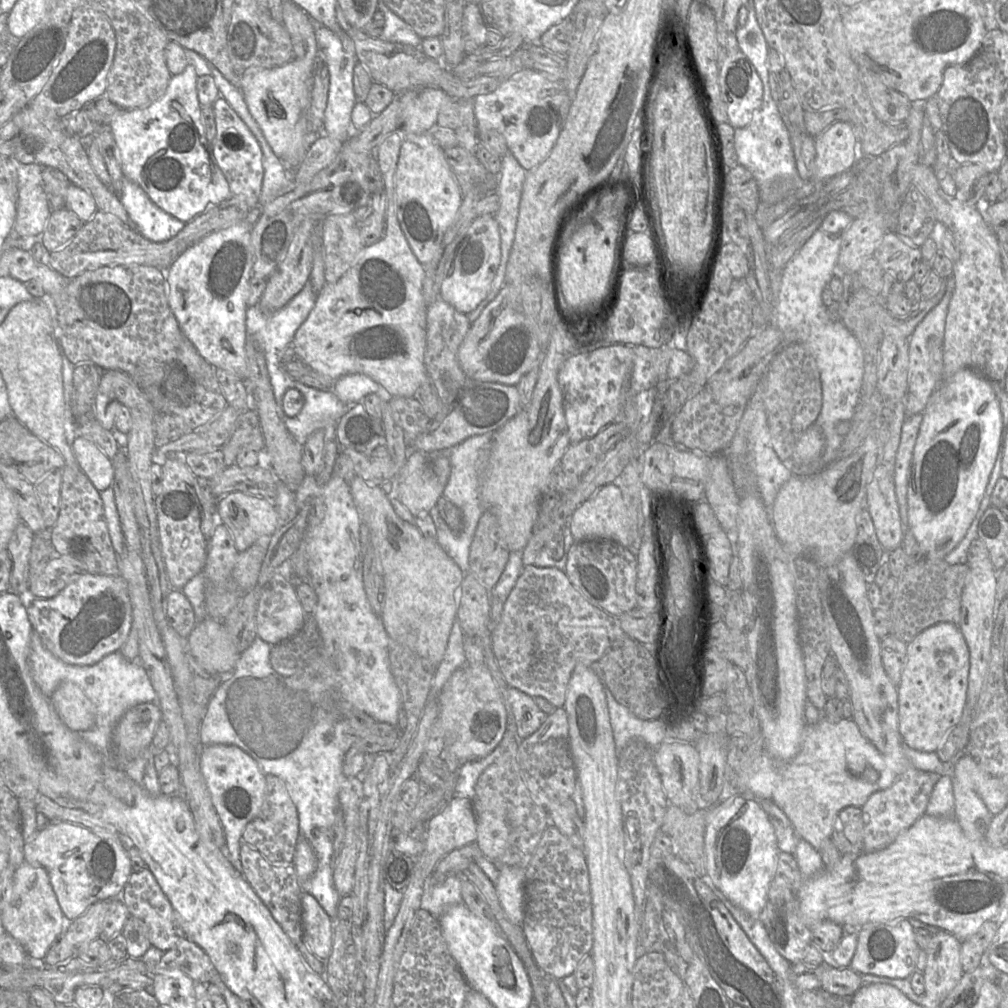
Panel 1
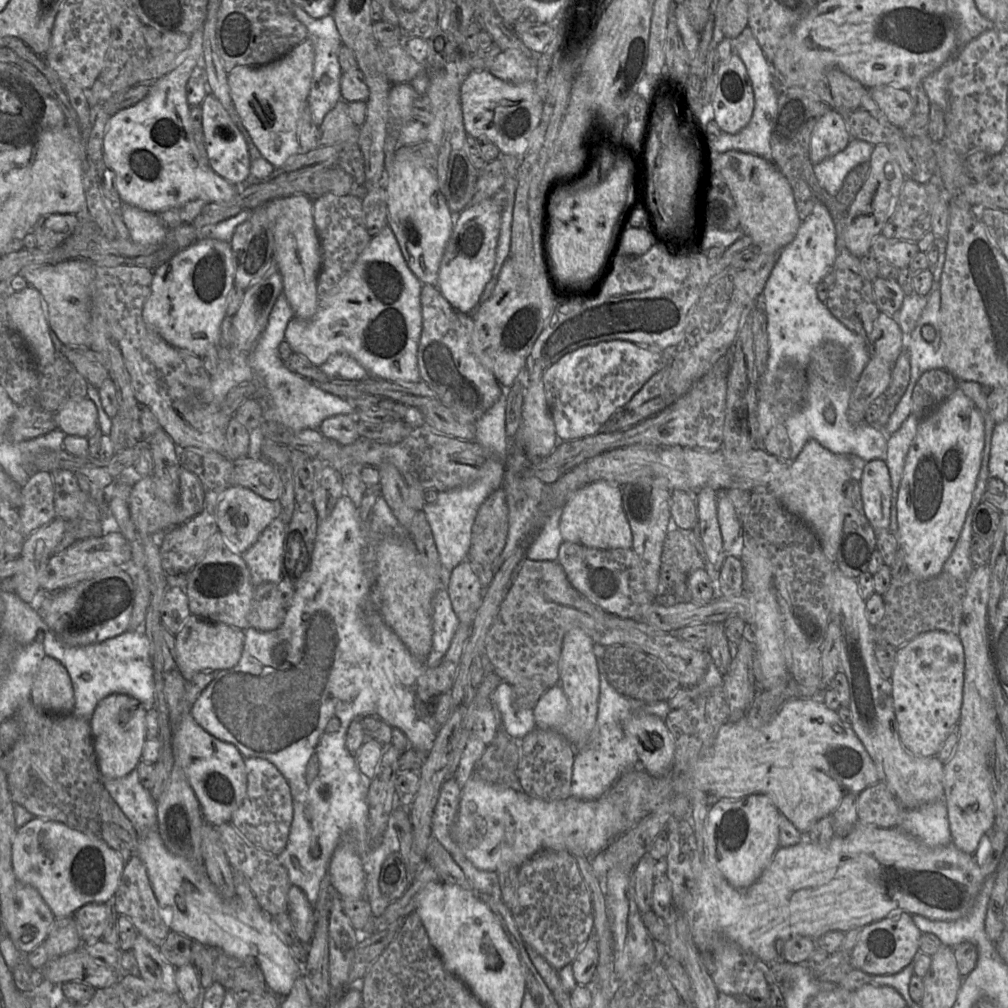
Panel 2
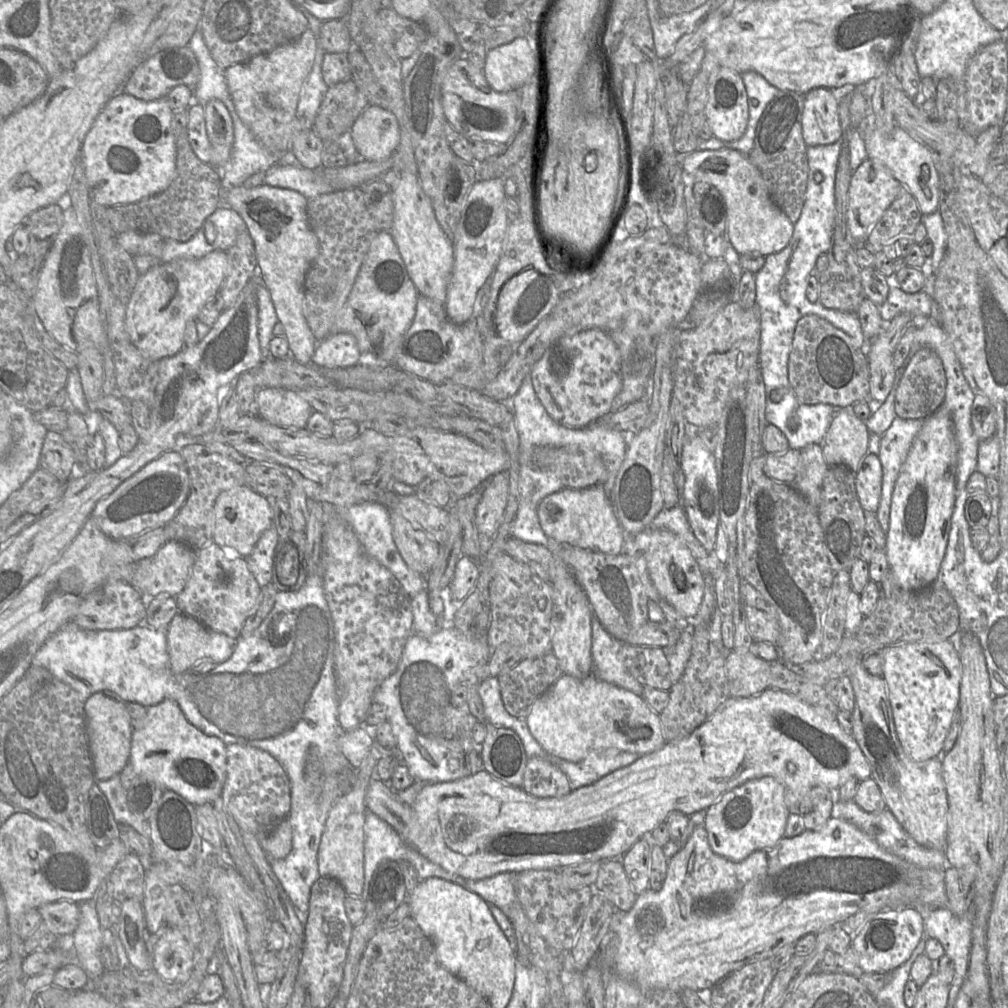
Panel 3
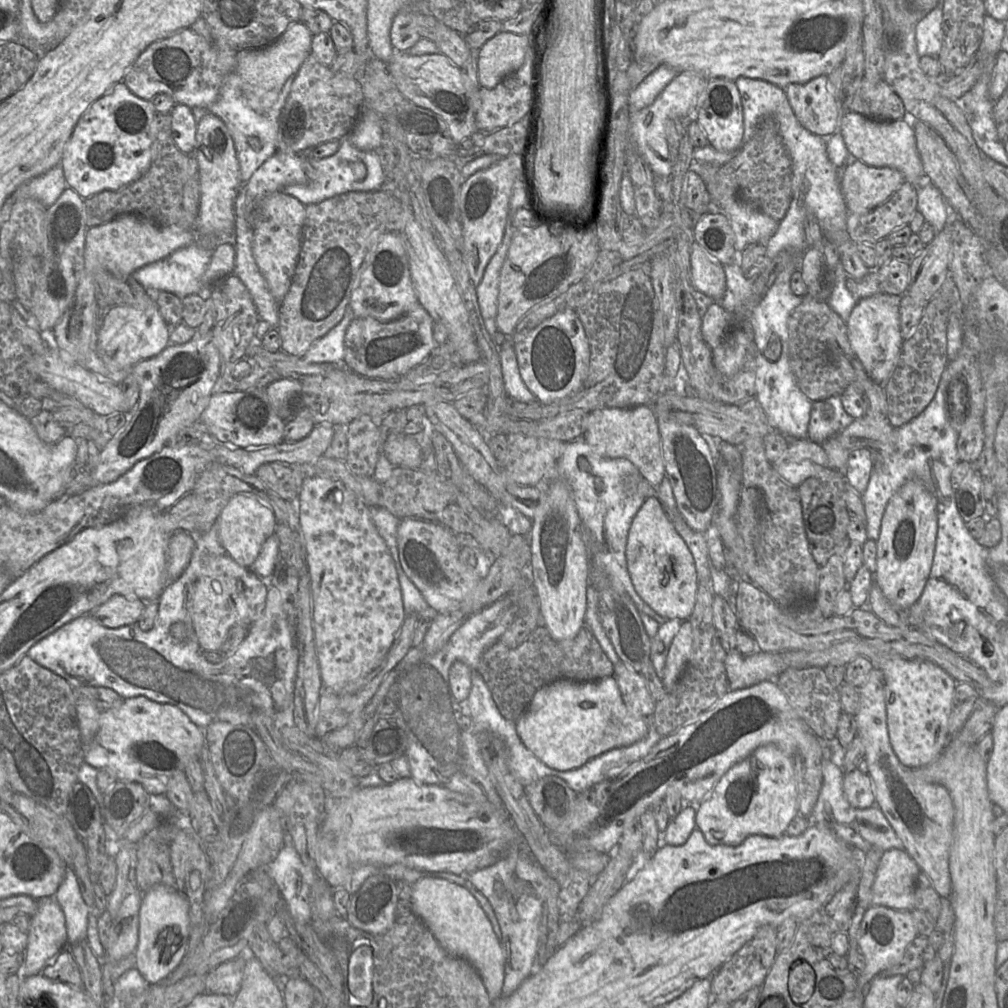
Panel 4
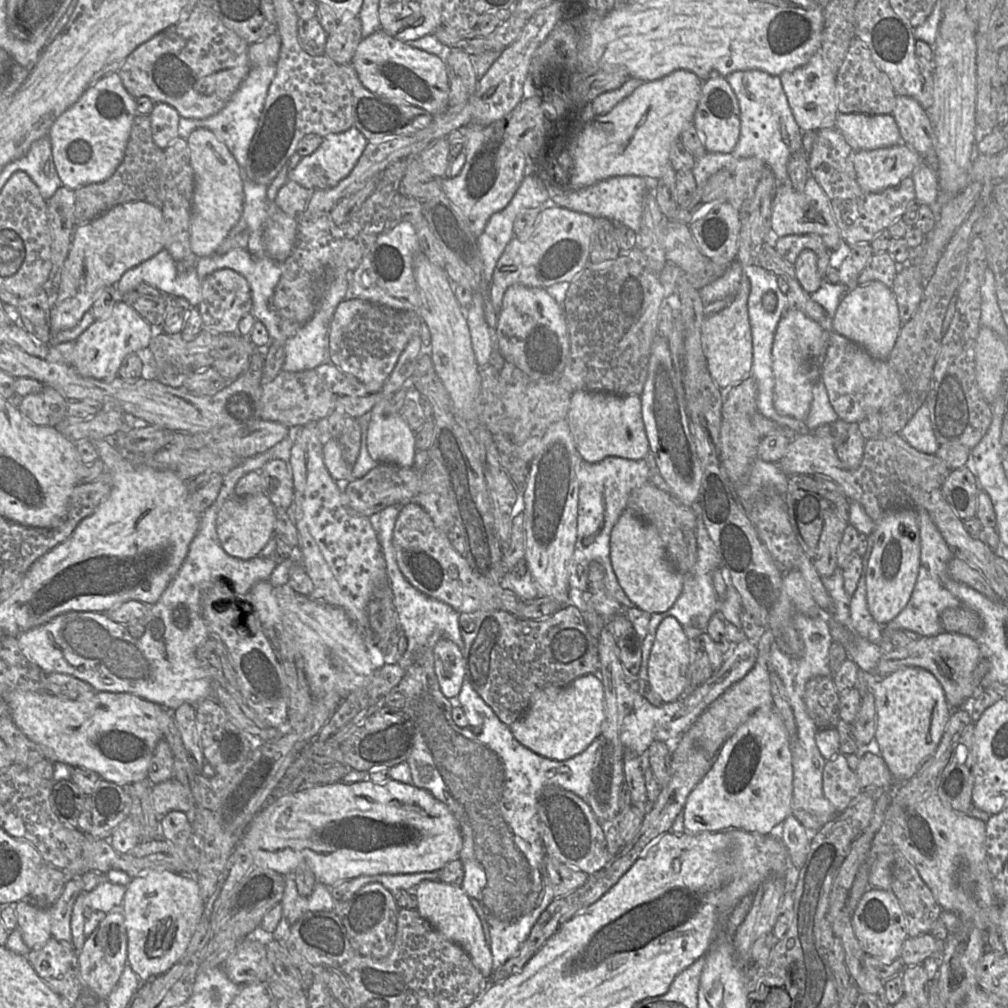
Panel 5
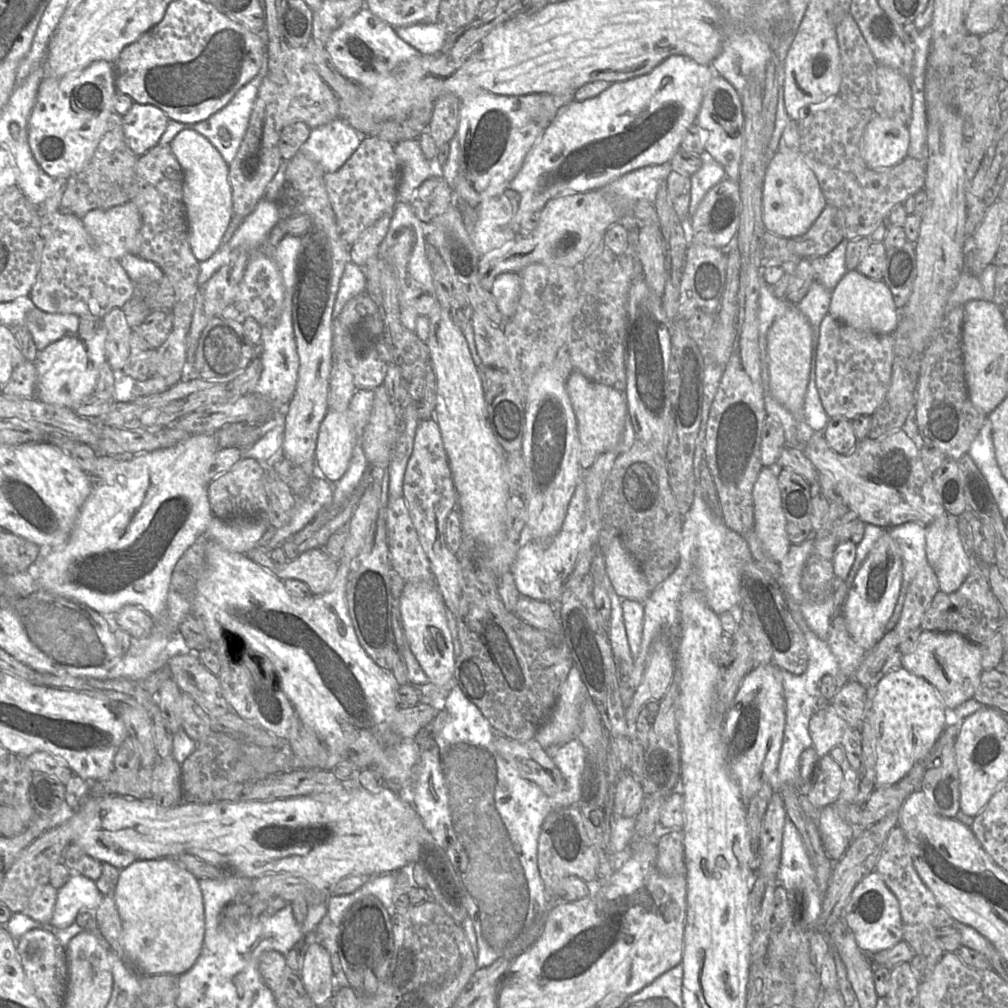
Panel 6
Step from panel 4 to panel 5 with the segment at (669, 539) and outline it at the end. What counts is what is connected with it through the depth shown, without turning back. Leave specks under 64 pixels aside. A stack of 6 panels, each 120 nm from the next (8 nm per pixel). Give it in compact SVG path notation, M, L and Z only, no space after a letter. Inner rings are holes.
M631 510L622 513L611 531L610 560L617 581L629 600L649 614L669 610L683 590L686 576L673 566L658 532Z

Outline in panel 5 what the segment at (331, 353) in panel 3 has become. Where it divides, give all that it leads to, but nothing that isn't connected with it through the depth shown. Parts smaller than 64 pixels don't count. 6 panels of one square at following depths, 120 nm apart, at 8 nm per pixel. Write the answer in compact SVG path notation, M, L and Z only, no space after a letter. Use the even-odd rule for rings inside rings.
M340 276L332 285L329 292L322 301L314 317L302 326L299 331L285 344L285 361L282 370L287 372L301 372L312 370L322 364L330 362L329 353L329 332L330 322L334 316L338 305L345 300L349 291L347 289L347 280L345 276Z

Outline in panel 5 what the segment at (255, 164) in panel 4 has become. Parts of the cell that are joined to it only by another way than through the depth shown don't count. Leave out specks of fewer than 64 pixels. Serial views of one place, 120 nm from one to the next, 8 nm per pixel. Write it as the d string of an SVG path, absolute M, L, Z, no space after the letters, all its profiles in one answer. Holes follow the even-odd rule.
M276 65L252 67L237 91L219 112L205 119L181 117L178 127L179 138L187 140L195 129L206 128L212 131L227 146L239 167L243 169L250 143L258 127L269 86L275 74Z

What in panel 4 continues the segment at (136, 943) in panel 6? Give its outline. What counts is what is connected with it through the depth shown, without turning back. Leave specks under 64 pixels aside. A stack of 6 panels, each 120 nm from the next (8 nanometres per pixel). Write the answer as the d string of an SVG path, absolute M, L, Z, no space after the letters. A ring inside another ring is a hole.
M156 885L144 891L139 911L139 939L134 952L135 968L150 984L168 978L182 963L190 938L189 905L174 888Z

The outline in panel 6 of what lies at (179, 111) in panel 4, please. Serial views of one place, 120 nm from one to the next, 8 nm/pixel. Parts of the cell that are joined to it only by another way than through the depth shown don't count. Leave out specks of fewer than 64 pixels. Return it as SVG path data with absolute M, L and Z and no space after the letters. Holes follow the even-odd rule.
M134 102L122 117L123 132L130 149L137 156L150 151L158 144L169 121L160 108Z

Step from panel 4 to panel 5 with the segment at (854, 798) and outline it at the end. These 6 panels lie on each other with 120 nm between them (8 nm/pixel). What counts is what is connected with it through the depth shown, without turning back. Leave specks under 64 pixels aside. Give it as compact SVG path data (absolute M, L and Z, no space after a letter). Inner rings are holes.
M839 754L826 762L823 792L838 812L846 809L862 790L855 772L848 766L845 754Z

